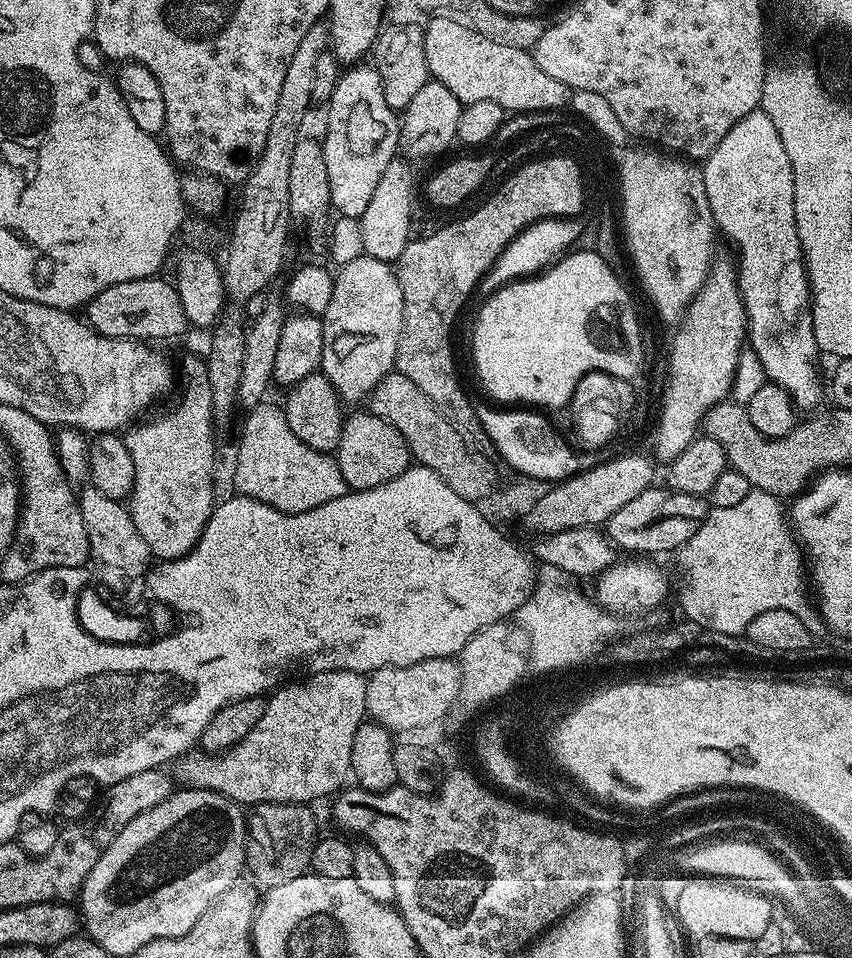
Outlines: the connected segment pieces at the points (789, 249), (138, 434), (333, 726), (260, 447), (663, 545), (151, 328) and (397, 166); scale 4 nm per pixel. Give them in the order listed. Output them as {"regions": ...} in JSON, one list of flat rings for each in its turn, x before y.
{"regions":[[[759,110,746,114,746,118,742,118,742,122,738,122,734,126,730,126,730,134,726,134,726,138,722,138,722,142,718,142,718,146,714,146,708,159,703,161,702,171,706,186,706,198,710,202,710,210,712,211,713,225,718,229,719,235,721,232,730,243,736,244,736,256,734,255,736,284,740,287,740,297,748,315,746,336,750,341,751,355,758,357,764,367,767,379,782,390,786,390,786,394,792,399,793,405,797,409,808,408,811,404,818,403,820,395,823,397,826,392,822,380,820,384,820,368,816,365,822,359,822,353,814,342,811,310,812,291,808,288,808,271,804,268,804,255,802,254,802,246,798,242,797,226,794,222,794,174,790,170,790,158,786,155,786,146,782,146,782,138,778,138,778,130,774,130,774,122,770,122,767,114]],[[188,356,184,360,184,365,178,368,178,372,179,375,180,372,184,375,185,384,172,412,164,412,153,420,145,419,140,422,145,424,137,423,129,427,122,436,126,450,130,450,134,462,134,486,126,507,138,534,145,539,146,546,151,548,151,555,157,561,177,560,188,553,198,542,214,507,212,471,216,468,216,440,212,437,214,421,208,366,201,357,199,360,196,356]],[[350,670,314,672,305,677,301,684,285,683,275,689,267,697,268,709,266,714,262,714,258,726,254,726,254,730,250,730,250,734,246,734,242,742,238,742,228,751,213,754,203,750,193,750,179,757,174,764,175,779,189,788,205,788,211,792,221,792,227,800,235,800,241,806,311,805,312,800,320,800,323,796,331,797,339,793,345,787,352,771,350,750,354,746,354,734,358,726,366,720,368,681,361,673]],[[268,403,249,409,242,424,234,466,235,493,266,502,283,513,305,513,344,496,349,486,335,457,306,446,291,430,283,409]],[[653,486,638,494,638,498,626,502,622,510,614,510,606,525,606,535,624,554,675,553,694,535,694,530,698,530,709,511,709,501,703,496,674,492,667,486]],[[162,276,115,283,85,305,84,312,84,318,96,332,116,340,174,338,189,327,175,285]],[[397,158,386,166,377,189,374,190,370,203,358,217,362,232,362,244,365,255,378,258,379,261,395,263,401,256,402,250,411,239,412,233,412,204,414,202,414,176,410,168,411,163]]]}

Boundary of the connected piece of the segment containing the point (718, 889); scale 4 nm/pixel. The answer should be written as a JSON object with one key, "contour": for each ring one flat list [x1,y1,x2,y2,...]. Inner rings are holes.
{"contour":[[720,878,690,879,694,880,686,881,676,896,676,916,681,920,679,927,688,930,693,938,724,936,726,939,755,942,767,924,774,920,771,902,751,892,751,887]]}

